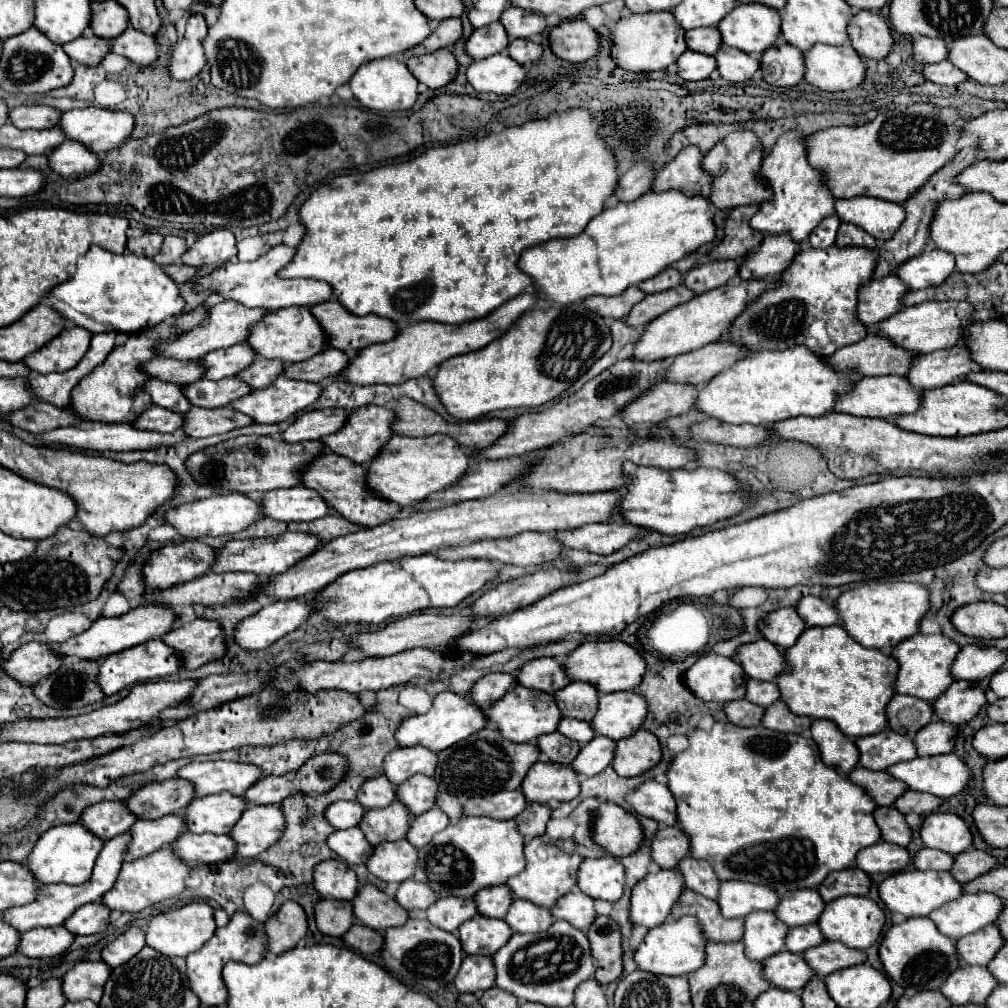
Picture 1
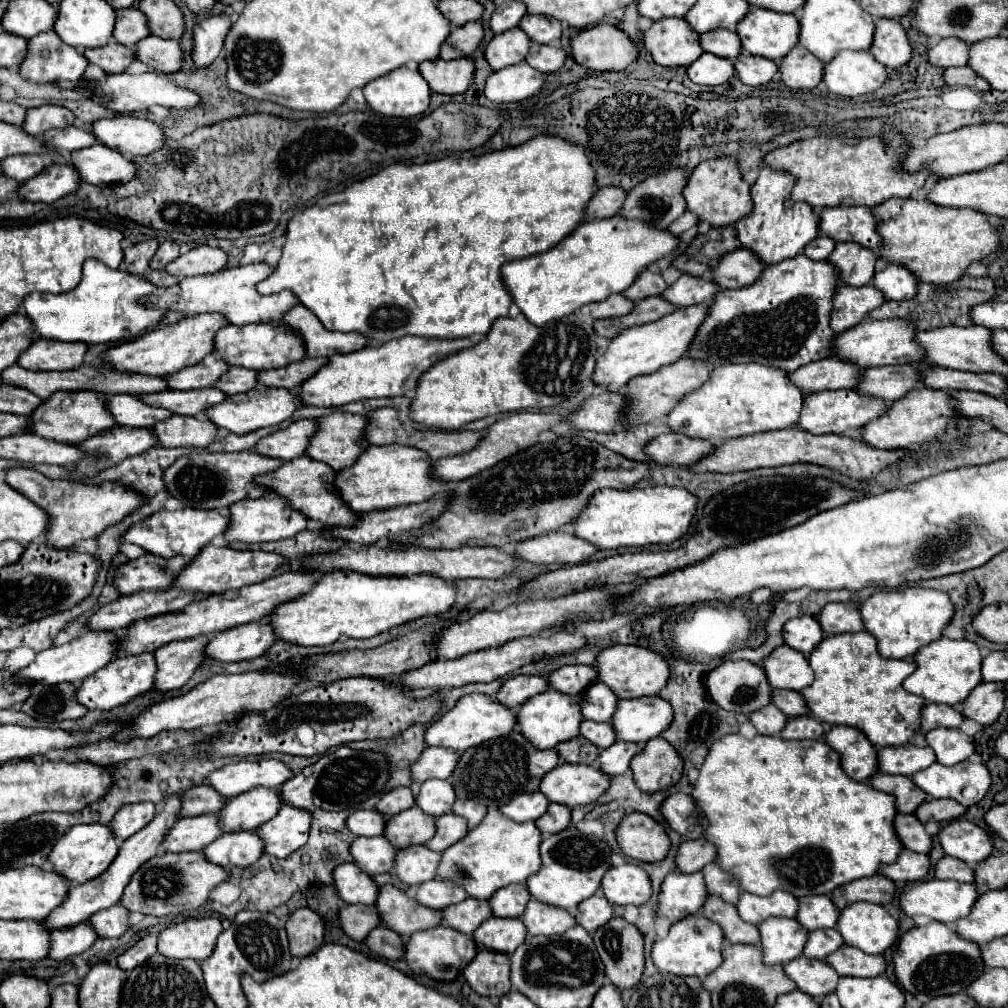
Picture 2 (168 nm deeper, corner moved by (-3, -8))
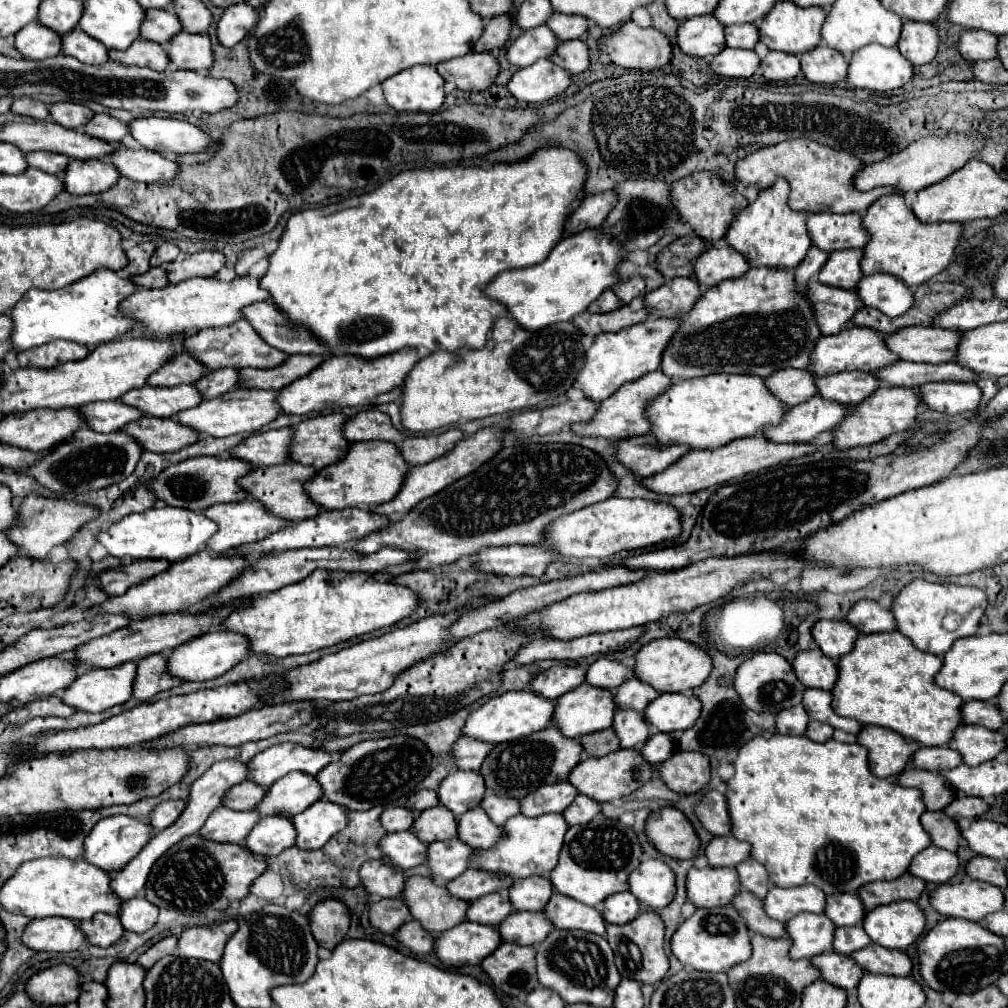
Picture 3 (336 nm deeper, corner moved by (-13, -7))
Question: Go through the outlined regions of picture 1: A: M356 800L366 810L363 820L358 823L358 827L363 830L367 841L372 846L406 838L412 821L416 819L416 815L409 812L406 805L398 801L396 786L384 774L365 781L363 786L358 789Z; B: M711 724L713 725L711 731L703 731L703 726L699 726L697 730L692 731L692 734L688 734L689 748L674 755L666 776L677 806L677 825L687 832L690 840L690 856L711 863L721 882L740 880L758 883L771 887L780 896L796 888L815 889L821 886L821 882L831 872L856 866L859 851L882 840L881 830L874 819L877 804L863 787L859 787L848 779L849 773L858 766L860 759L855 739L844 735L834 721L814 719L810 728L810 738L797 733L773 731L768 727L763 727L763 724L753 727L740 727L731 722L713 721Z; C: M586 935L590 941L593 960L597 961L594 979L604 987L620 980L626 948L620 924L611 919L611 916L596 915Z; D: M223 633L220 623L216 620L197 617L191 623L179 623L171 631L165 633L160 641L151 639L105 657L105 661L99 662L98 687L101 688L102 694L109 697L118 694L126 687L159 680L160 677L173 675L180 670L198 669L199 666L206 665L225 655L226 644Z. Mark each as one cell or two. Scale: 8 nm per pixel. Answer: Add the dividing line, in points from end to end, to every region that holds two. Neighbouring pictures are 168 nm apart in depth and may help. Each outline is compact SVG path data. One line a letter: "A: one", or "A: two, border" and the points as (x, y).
A: two, border (397, 800), (393, 800), (383, 807), (368, 808), (366, 810)
B: two, border (810, 738), (818, 747), (821, 759), (829, 767), (847, 776)
C: one
D: two, border (162, 639), (177, 658), (179, 670)

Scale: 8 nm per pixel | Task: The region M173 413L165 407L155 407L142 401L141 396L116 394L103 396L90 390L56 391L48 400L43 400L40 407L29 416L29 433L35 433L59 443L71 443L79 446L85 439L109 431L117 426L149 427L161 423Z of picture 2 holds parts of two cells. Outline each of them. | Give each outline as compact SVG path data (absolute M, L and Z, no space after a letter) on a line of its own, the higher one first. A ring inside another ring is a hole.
M90 390L56 391L48 400L43 400L40 407L29 416L29 433L35 433L59 443L71 443L79 446L85 439L117 427L107 405L107 398Z
M116 394L107 396L107 405L117 426L149 427L161 423L173 413L165 407L155 407L142 401L141 396Z

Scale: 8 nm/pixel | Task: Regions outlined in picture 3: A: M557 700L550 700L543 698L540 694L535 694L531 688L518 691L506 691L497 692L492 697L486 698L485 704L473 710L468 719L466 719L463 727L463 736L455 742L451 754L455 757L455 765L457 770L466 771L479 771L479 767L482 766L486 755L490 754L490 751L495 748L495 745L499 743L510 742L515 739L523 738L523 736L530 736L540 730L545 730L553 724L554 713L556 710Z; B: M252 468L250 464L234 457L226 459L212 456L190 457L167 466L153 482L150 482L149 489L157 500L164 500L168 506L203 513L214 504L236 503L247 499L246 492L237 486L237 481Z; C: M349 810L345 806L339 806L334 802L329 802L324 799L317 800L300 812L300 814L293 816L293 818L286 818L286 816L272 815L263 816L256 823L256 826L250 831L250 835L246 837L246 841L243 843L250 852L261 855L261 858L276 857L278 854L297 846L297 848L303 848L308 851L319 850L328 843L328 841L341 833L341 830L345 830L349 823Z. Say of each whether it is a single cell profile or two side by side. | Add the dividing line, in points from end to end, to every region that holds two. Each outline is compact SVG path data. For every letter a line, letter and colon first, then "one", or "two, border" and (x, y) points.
A: two, border (463, 735), (473, 736), (495, 744)
B: one
C: two, border (291, 818), (296, 830), (295, 845)

